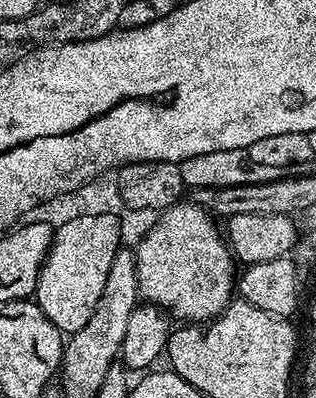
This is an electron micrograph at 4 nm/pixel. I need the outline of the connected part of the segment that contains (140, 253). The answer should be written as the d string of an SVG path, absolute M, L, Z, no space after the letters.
M192 203L171 205L158 214L156 225L133 249L139 295L146 304L167 310L183 323L210 323L231 304L237 289L236 262L215 222L211 213Z

